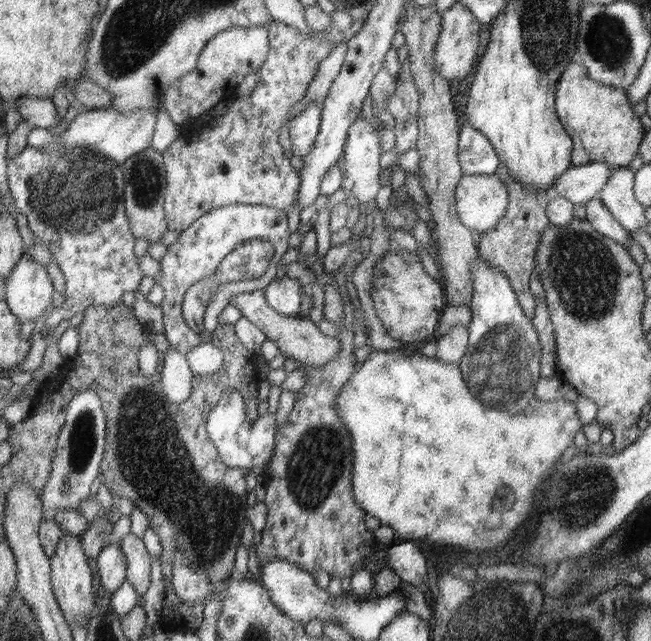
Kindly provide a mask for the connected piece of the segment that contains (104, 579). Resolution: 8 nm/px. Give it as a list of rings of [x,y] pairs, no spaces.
[[[110,544],[104,547],[94,560],[101,585],[113,593],[124,583],[127,576],[127,560],[121,546]]]

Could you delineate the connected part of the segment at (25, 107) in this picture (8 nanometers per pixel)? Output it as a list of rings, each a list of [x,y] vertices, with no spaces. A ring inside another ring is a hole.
[[[22,97],[13,102],[6,103],[6,109],[10,104],[21,114],[22,121],[32,123],[34,127],[50,128],[62,122],[62,116],[58,114],[56,106],[52,103],[52,98],[28,98]]]

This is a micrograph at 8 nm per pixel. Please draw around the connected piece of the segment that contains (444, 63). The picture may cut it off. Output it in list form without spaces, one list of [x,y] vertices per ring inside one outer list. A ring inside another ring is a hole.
[[[458,2],[443,12],[442,21],[443,30],[435,49],[436,69],[446,80],[464,80],[474,70],[474,66],[477,66],[476,60],[480,58],[482,52],[480,34],[482,30],[487,30],[487,27],[480,28],[482,23],[472,15],[472,11]]]

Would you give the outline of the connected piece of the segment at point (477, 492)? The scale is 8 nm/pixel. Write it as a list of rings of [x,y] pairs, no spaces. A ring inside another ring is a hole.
[[[368,343],[368,348],[369,355],[367,359],[359,363],[352,378],[348,380],[343,391],[340,392],[339,400],[336,400],[336,412],[339,413],[340,419],[348,427],[348,431],[351,432],[352,448],[356,450],[354,452],[356,454],[356,460],[354,461],[356,470],[352,475],[356,504],[360,505],[368,514],[375,516],[380,524],[394,528],[396,536],[406,538],[407,541],[429,538],[429,540],[439,544],[460,546],[460,548],[470,550],[470,552],[492,550],[492,548],[508,544],[510,538],[514,538],[518,534],[518,530],[528,522],[528,518],[532,518],[530,512],[534,508],[540,484],[552,474],[558,458],[566,452],[566,448],[574,442],[576,432],[582,428],[574,403],[564,399],[543,401],[536,398],[522,413],[502,412],[503,408],[495,409],[489,405],[484,405],[479,397],[471,392],[470,386],[463,376],[463,369],[459,367],[458,363],[444,363],[444,361],[439,361],[436,358],[424,356],[420,352],[376,350],[372,348],[370,343]],[[508,490],[514,496],[514,502],[510,504],[510,512],[508,512]]]

